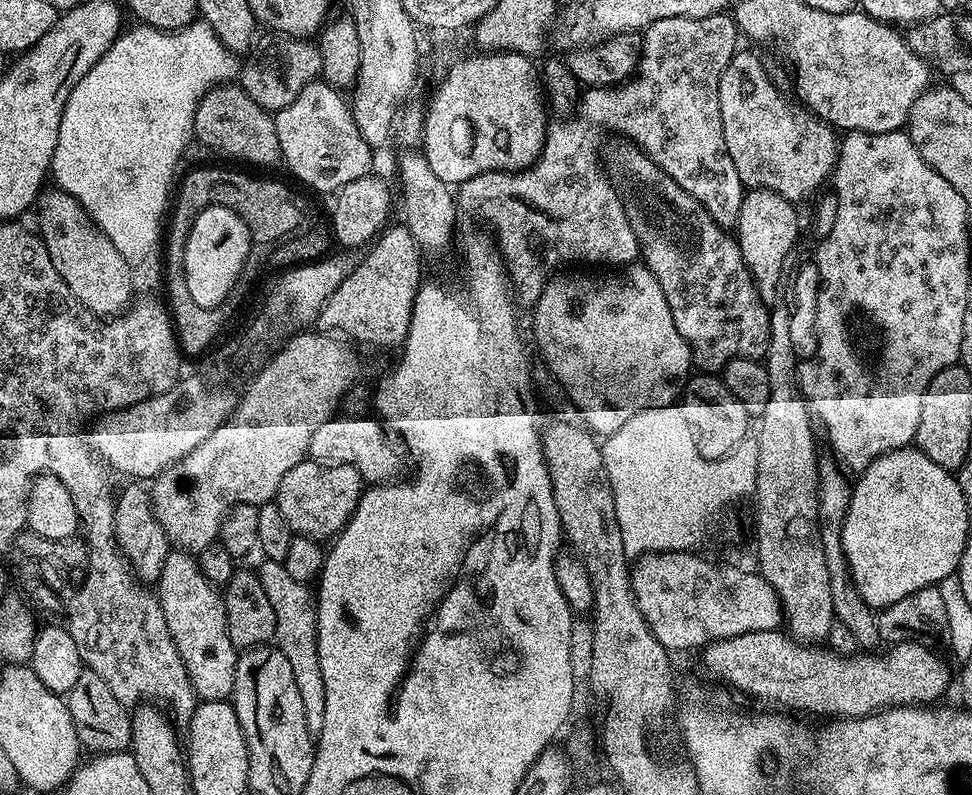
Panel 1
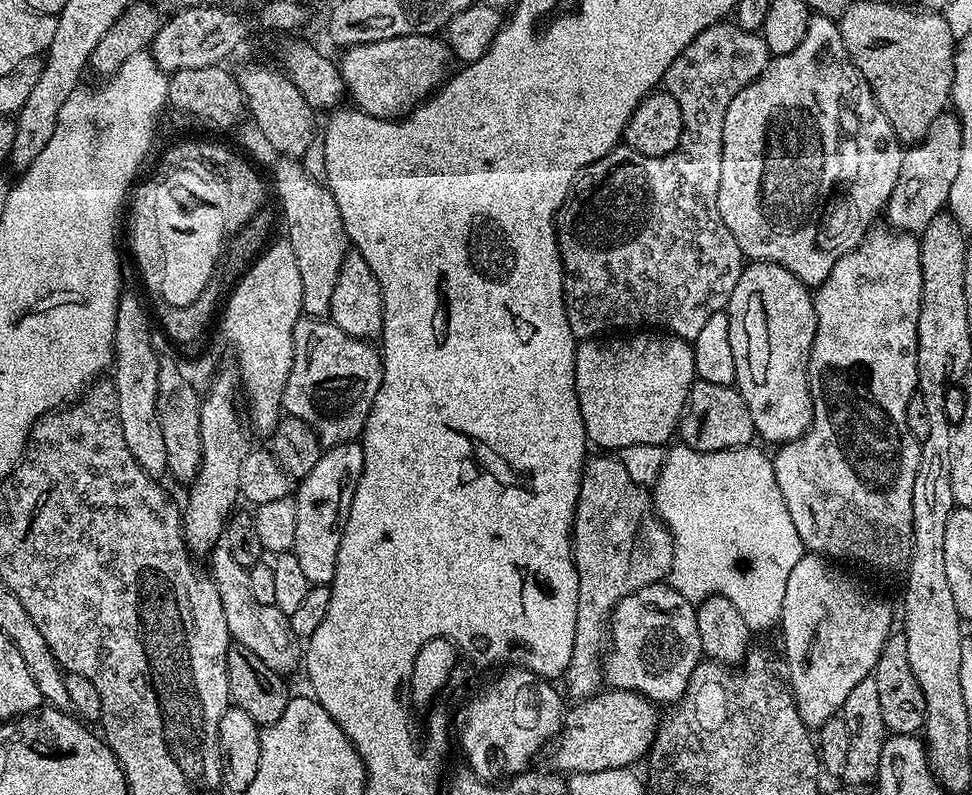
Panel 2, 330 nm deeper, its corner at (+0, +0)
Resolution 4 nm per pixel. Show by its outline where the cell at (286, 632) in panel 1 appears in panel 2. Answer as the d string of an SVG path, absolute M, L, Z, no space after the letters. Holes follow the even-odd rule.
M217 546L210 553L212 569L210 575L216 583L218 598L222 598L222 610L226 610L226 626L228 635L235 643L254 650L270 670L281 674L289 674L302 664L302 644L297 640L294 630L290 630L288 617L278 610L275 604L263 604L254 598L254 590L250 590L250 574L248 569L242 567L230 550Z

